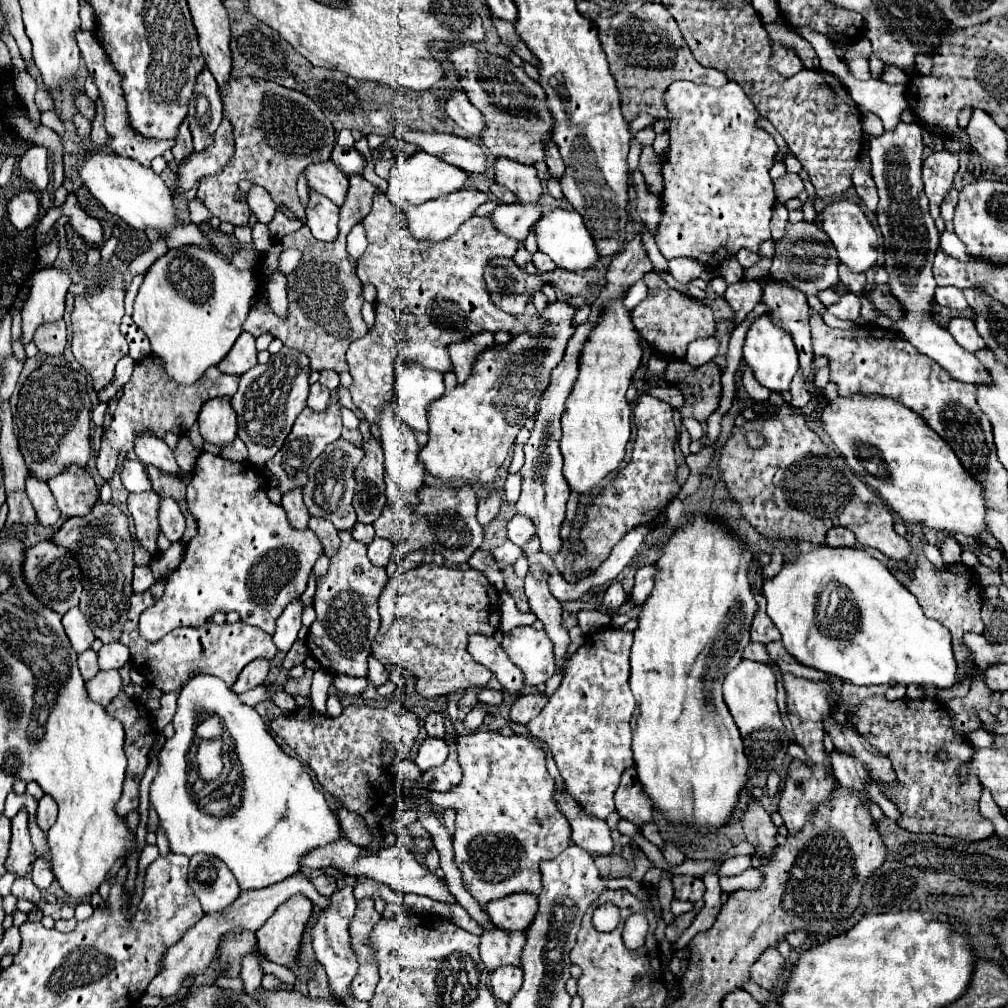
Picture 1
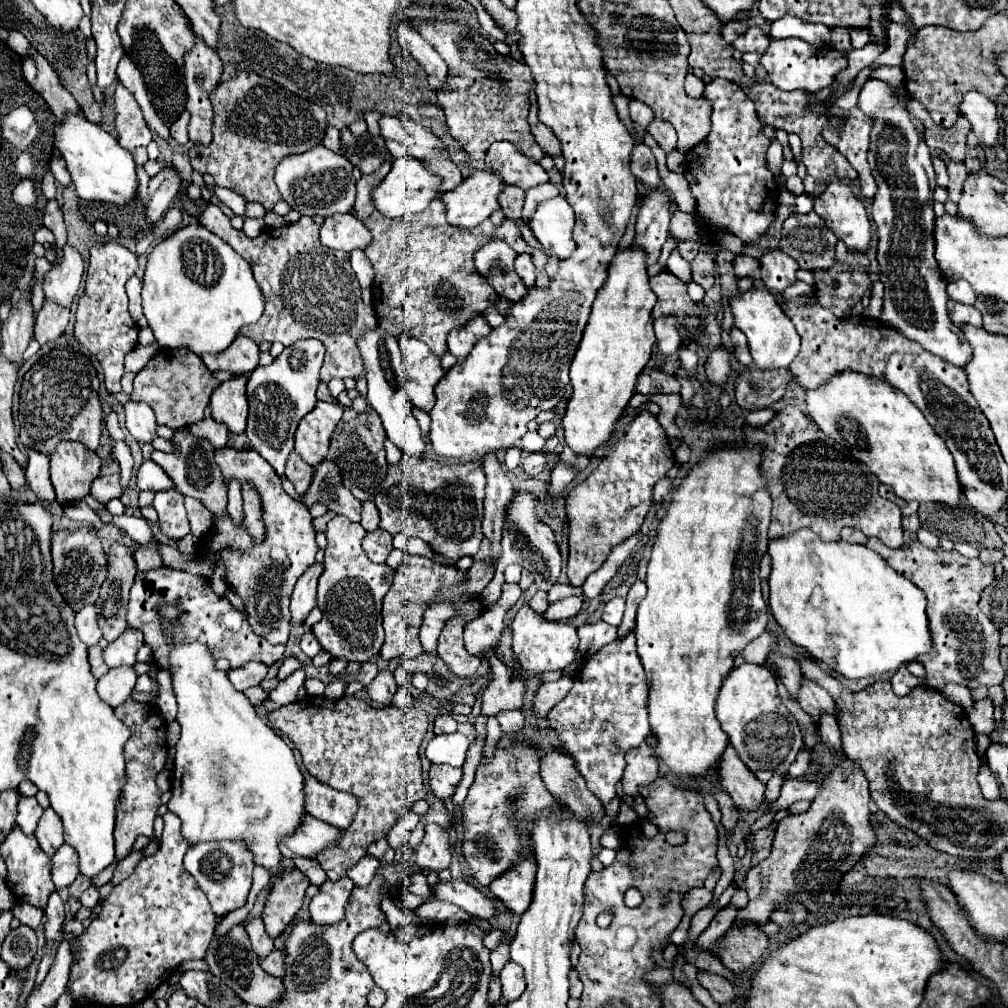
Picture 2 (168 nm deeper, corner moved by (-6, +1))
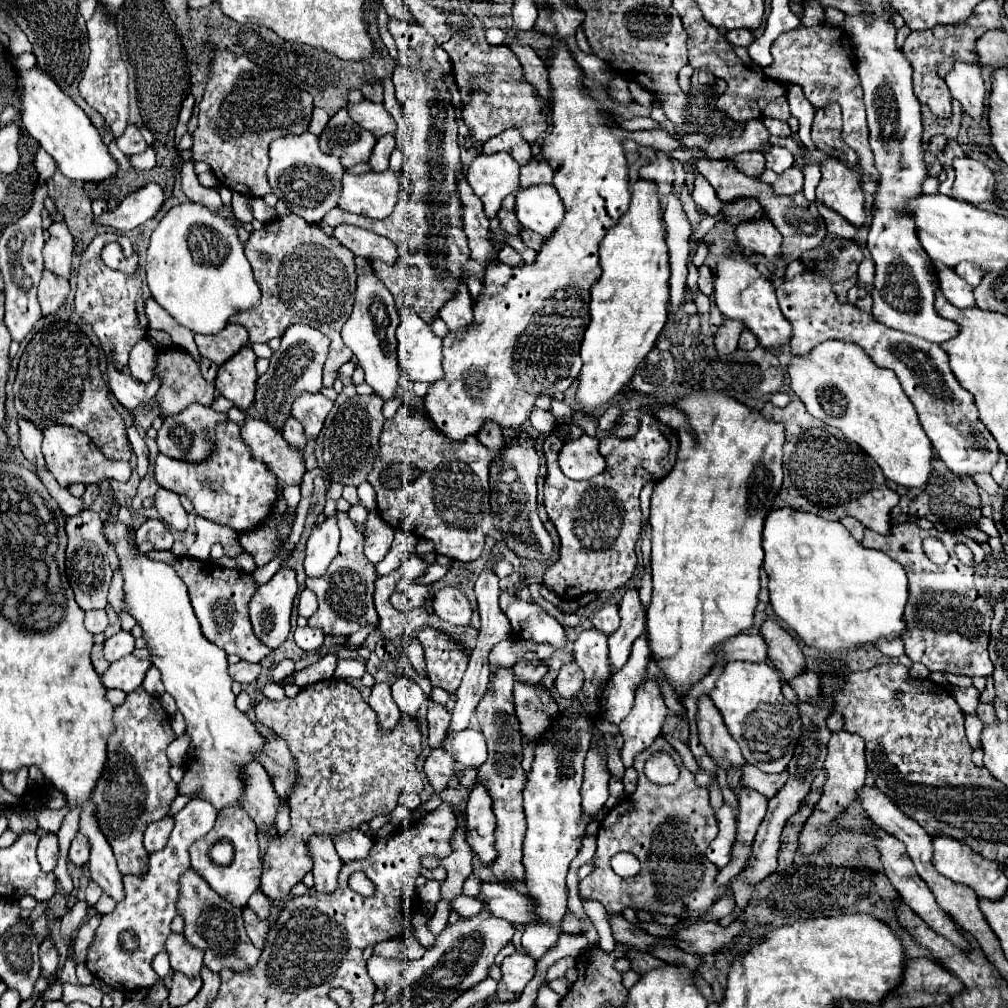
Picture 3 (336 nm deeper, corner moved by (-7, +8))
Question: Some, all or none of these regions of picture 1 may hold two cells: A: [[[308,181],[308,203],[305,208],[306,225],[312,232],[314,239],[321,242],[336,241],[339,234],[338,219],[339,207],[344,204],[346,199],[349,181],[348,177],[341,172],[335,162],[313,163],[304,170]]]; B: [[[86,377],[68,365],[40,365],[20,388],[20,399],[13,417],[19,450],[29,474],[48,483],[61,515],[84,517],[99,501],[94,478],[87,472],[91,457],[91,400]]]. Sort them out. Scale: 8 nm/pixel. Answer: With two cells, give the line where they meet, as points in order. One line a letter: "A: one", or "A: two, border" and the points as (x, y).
A: two, border (309, 189), (311, 188), (327, 196), (338, 207)
B: two, border (85, 467), (70, 465), (65, 470), (53, 475), (47, 482)

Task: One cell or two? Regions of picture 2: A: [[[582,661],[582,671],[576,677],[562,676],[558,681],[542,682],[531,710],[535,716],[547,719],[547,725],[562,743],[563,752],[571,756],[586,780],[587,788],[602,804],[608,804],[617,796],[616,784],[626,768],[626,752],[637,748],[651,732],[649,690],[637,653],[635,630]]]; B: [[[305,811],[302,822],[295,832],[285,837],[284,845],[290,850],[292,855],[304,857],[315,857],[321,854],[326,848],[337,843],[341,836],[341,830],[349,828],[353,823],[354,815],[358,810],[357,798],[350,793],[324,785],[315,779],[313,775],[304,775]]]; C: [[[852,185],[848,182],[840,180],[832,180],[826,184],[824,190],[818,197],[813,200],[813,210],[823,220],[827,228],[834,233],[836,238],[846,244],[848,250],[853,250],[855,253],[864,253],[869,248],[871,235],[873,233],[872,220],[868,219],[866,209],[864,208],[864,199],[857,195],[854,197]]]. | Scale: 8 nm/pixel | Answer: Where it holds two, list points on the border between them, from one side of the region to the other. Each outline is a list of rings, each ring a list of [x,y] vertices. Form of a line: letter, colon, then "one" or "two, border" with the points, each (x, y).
A: two, border (573, 678), (569, 691), (547, 713), (546, 717)
B: two, border (306, 814), (308, 813), (311, 816), (327, 821), (341, 829)
C: one

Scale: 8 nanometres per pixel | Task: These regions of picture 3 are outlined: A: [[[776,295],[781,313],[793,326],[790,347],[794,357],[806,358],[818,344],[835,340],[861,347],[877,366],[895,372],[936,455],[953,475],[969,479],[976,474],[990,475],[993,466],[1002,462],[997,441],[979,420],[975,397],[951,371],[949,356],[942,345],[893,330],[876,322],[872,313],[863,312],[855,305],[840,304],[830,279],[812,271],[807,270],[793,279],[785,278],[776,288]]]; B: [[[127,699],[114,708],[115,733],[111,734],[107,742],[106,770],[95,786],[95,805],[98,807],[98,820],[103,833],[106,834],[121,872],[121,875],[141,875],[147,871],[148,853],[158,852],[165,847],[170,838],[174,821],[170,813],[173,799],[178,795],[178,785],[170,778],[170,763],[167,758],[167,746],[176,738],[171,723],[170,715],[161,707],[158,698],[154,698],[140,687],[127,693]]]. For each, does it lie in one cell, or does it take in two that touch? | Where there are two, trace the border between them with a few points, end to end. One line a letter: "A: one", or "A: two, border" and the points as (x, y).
A: one
B: two, border (164, 817), (153, 821), (144, 830), (143, 846), (148, 852)

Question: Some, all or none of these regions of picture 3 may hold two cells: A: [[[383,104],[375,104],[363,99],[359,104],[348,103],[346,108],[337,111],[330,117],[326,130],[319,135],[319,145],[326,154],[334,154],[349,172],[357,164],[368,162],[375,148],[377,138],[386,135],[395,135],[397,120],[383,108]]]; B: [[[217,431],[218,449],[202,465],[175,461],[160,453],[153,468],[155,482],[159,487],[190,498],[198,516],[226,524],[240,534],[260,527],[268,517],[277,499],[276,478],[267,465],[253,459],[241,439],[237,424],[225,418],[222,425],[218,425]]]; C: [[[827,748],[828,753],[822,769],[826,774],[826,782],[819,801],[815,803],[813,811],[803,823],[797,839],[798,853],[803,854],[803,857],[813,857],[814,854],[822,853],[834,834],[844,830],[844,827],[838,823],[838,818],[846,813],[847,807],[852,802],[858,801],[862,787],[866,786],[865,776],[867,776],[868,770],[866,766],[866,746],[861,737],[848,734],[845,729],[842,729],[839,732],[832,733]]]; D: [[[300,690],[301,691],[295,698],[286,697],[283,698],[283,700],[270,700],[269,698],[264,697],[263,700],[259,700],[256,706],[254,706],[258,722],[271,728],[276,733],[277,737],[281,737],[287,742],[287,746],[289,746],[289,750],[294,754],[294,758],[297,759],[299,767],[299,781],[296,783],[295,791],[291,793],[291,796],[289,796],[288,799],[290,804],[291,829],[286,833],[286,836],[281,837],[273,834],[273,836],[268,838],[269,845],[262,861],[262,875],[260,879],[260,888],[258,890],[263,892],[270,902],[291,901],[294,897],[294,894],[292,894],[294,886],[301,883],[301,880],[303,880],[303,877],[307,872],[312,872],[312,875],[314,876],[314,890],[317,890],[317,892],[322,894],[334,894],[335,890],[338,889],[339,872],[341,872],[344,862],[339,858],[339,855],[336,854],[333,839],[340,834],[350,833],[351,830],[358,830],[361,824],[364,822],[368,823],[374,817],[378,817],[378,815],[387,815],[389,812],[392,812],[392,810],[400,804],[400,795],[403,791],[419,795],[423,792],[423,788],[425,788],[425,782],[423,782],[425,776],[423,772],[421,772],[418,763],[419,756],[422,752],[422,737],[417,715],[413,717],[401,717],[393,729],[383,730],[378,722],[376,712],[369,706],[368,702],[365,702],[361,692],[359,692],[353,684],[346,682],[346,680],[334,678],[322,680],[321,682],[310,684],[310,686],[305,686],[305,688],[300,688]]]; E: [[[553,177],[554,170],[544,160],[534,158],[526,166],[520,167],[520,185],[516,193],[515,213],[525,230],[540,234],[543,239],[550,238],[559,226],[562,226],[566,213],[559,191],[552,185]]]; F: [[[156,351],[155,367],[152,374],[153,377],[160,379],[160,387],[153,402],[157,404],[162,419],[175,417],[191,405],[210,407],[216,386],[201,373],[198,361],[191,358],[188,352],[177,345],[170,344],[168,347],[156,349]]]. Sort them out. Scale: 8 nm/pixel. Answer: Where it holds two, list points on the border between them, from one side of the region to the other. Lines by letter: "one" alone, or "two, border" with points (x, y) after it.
A: two, border (346, 108), (349, 115), (376, 138)
B: one
C: one
D: two, border (332, 839), (323, 834), (315, 834), (309, 840), (308, 846), (312, 858), (311, 871)
E: two, border (551, 184), (531, 185), (519, 191)
F: one

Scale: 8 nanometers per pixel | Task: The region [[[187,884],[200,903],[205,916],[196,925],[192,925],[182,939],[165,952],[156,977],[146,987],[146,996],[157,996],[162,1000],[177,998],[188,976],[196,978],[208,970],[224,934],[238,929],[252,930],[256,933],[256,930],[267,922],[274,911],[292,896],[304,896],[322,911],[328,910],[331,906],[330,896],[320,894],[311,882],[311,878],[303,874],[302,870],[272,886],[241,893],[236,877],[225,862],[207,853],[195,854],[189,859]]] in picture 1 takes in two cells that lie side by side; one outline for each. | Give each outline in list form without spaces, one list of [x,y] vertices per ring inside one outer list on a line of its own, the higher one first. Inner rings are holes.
[[[207,853],[189,859],[187,884],[205,915],[225,910],[241,893],[236,877],[225,862]]]
[[[302,870],[281,882],[272,884],[272,886],[240,893],[240,896],[231,906],[228,906],[225,910],[220,910],[220,912],[206,914],[196,925],[192,925],[192,928],[186,931],[186,934],[178,943],[165,952],[156,977],[146,987],[146,996],[157,996],[162,1000],[166,1000],[166,998],[174,1000],[174,998],[177,998],[177,994],[183,988],[182,984],[184,984],[184,980],[188,976],[196,978],[196,976],[200,976],[208,970],[220,939],[224,934],[238,929],[252,930],[252,932],[256,933],[256,930],[259,930],[267,922],[268,918],[274,914],[274,911],[285,900],[295,895],[304,896],[308,901],[312,902],[312,905],[318,906],[322,911],[328,910],[328,907],[331,906],[330,896],[320,894],[311,882],[311,878],[303,874]]]

